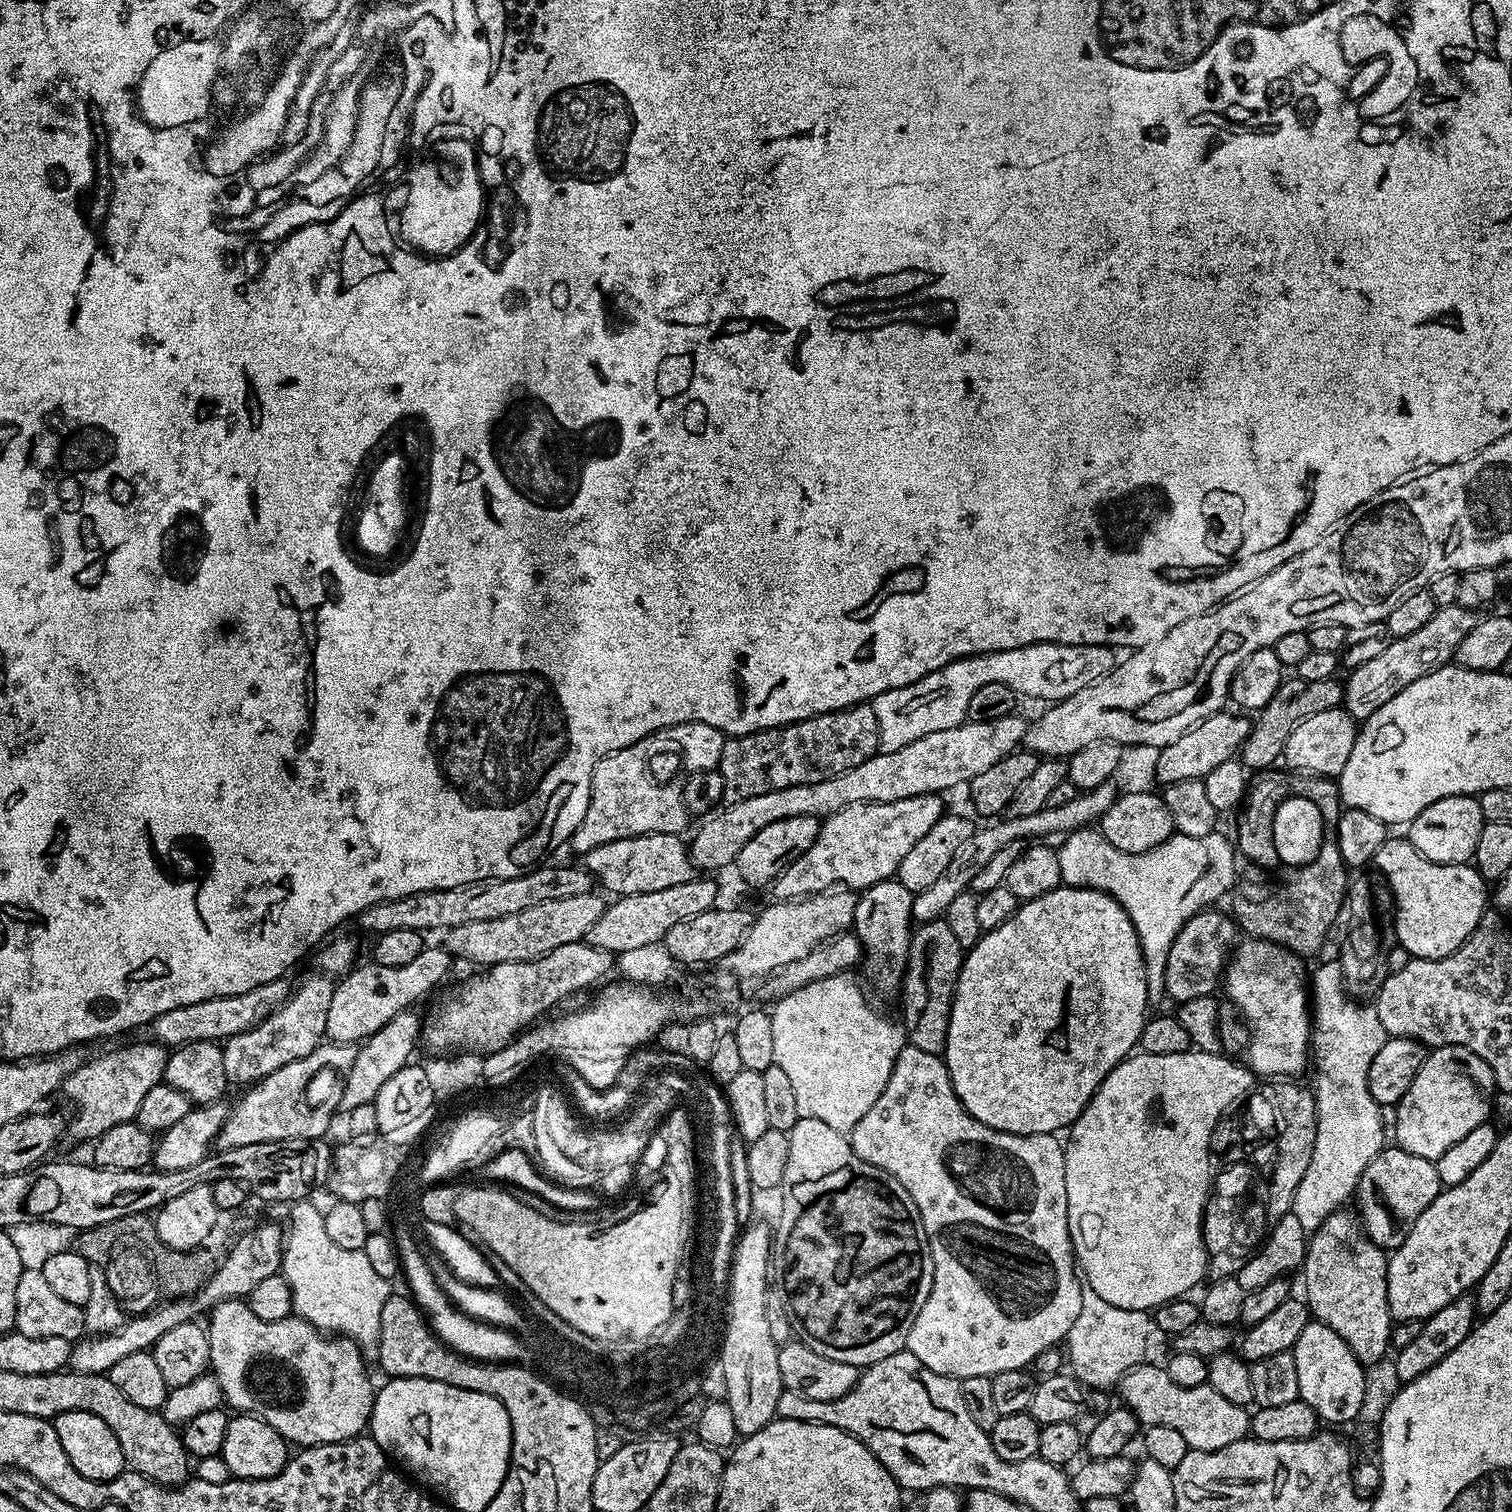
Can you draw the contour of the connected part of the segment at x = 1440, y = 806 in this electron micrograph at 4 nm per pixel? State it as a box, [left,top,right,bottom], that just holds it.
[1406,796,1485,864]

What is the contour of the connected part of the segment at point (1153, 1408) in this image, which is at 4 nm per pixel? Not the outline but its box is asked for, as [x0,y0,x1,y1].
[1118,1362,1250,1452]

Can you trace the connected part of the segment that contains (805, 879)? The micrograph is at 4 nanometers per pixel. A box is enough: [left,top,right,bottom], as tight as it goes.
[770,792,945,901]

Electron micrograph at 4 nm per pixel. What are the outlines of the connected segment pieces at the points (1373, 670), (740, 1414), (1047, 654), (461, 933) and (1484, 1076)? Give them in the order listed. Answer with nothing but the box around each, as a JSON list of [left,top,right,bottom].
[[1343,603,1477,722],[718,1222,785,1437],[870,644,1117,751],[443,891,606,966],[1395,1044,1493,1162]]

